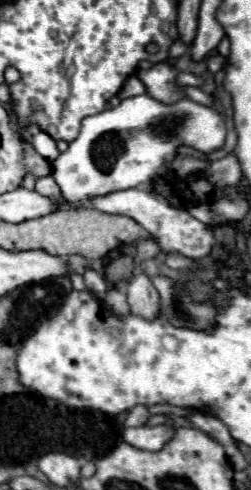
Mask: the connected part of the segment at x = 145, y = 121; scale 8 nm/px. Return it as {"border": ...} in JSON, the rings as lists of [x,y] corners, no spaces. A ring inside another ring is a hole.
{"border":[[[149,94],[121,100],[117,106],[89,116],[81,124],[79,136],[53,162],[53,178],[63,198],[73,206],[85,206],[89,196],[113,190],[137,188],[167,172],[179,146],[191,146],[211,154],[225,144],[225,122],[221,114],[189,98],[163,104]]]}

